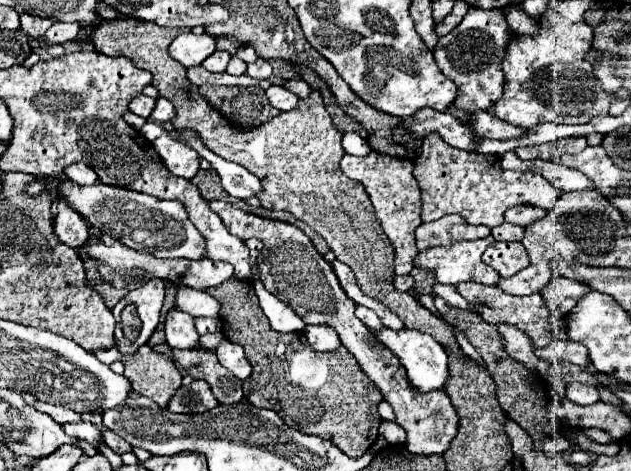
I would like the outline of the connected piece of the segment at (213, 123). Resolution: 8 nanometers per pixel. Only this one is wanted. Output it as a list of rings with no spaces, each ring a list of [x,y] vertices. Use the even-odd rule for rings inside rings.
[[[114,19],[102,21],[90,39],[96,51],[110,57],[124,55],[136,67],[150,71],[154,77],[152,85],[176,107],[176,117],[172,119],[174,129],[198,131],[210,151],[260,177],[262,191],[258,193],[258,199],[262,201],[262,207],[288,211],[322,235],[334,255],[354,271],[356,283],[364,295],[386,305],[408,329],[432,335],[448,353],[462,357],[456,333],[440,313],[418,303],[412,293],[402,293],[394,287],[394,247],[384,235],[362,183],[348,179],[338,167],[338,161],[344,155],[342,133],[334,129],[320,93],[312,91],[310,97],[300,99],[292,111],[280,113],[272,121],[240,133],[232,129],[218,111],[204,103],[204,99],[200,99],[198,87],[186,79],[186,67],[168,55],[168,45],[182,31],[184,29],[160,27],[138,19]]]

